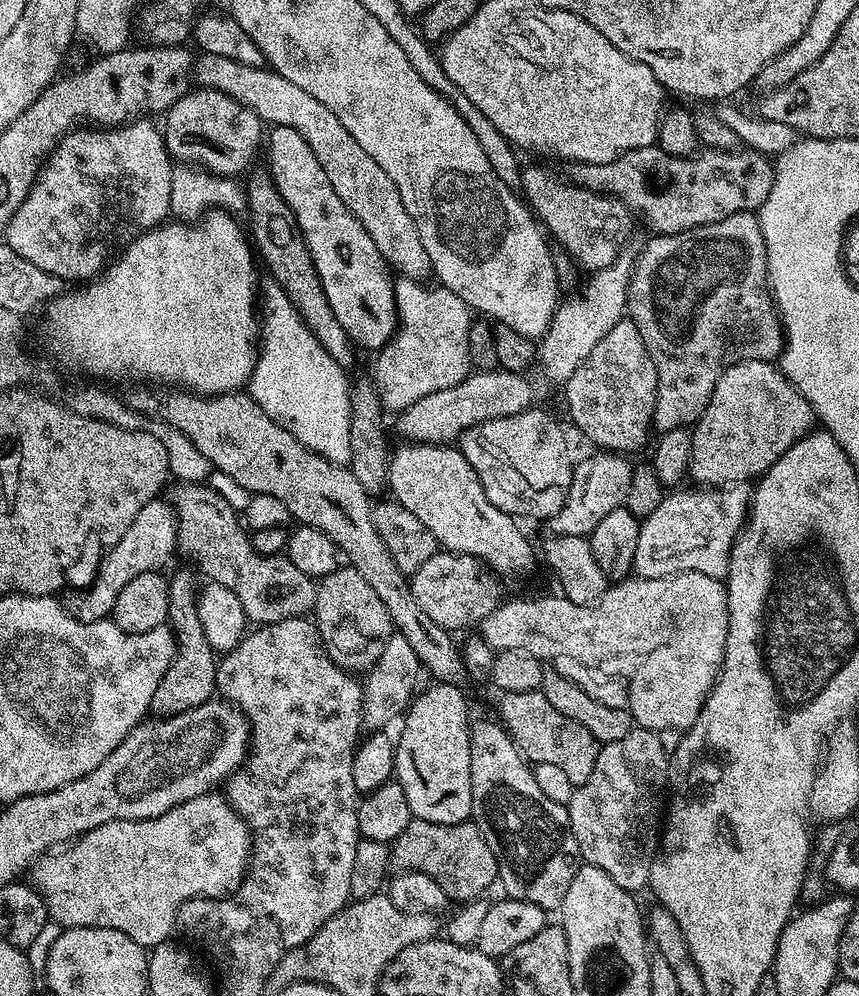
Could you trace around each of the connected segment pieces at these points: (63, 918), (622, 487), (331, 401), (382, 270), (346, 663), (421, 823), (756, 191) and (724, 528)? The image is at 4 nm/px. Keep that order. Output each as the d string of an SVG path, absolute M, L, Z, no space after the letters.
M223 795L190 798L166 814L145 820L115 820L75 837L67 846L45 854L30 869L31 887L44 900L49 917L66 928L118 930L145 950L169 939L177 927L176 916L187 900L220 898L231 893L250 864L250 829Z
M600 450L597 456L588 456L577 463L572 469L572 484L568 488L568 497L558 510L558 514L551 517L551 531L555 535L572 535L591 537L594 526L610 514L610 510L621 507L632 488L632 468L627 464L623 455L612 450Z
M275 294L264 304L262 312L262 347L259 349L256 366L252 370L250 394L266 410L271 420L292 432L298 442L305 444L312 452L325 456L330 462L347 465L352 459L350 446L350 380L344 377L345 369L320 343L316 335L304 325L304 319L296 313L296 307L287 296Z
M275 125L272 132L266 136L266 152L268 148L267 171L276 183L278 194L290 206L290 210L296 216L296 225L300 228L300 233L304 235L306 246L312 255L314 266L318 270L318 278L322 282L322 290L326 290L326 298L330 302L330 310L334 310L334 318L338 318L338 326L346 330L349 340L353 345L371 350L381 349L397 333L398 319L396 310L396 290L393 281L388 281L390 277L389 269L386 267L384 259L380 256L378 246L374 246L374 238L366 234L362 222L353 214L334 194L334 186L330 186L330 178L326 178L326 170L318 162L314 150L290 126Z
M349 564L338 566L330 574L321 577L316 589L312 618L317 632L321 635L325 652L336 665L347 672L355 672L354 670L364 672L371 668L377 658L381 656L386 642L394 634L392 619L386 606L382 603L382 598L378 597L374 588L370 586L370 582L362 577L361 572Z
M413 818L402 830L402 834L391 845L390 856L393 861L400 863L399 867L413 872L425 872L430 874L439 884L444 887L444 893L453 901L467 902L473 898L480 898L485 895L484 891L493 883L497 883L500 871L498 862L486 842L486 838L480 833L475 823L465 822L462 824L435 824L425 820Z
M658 146L635 148L624 152L618 158L601 164L581 164L572 162L567 165L567 179L579 184L581 188L589 188L602 196L621 200L636 216L641 216L653 229L653 233L669 236L675 232L685 232L698 226L706 226L710 222L722 222L722 218L730 218L739 212L755 213L770 194L774 164L767 155L751 150L732 152L701 151L689 159L672 157L664 153Z
M691 487L685 492L669 491L672 493L658 501L648 517L643 517L632 563L637 577L662 578L683 571L727 577L732 545L746 520L745 509L724 508L724 496L720 493L723 491Z

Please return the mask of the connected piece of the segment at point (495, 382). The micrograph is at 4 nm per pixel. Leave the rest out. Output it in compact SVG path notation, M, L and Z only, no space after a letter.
M493 370L491 372L473 371L458 386L450 390L438 390L434 394L426 394L418 402L414 402L410 407L399 413L396 428L404 436L409 436L409 441L417 444L439 444L447 445L455 436L463 437L469 428L474 428L478 424L485 424L488 420L497 420L513 416L519 412L526 412L533 407L532 384L528 381L527 375L519 372L506 372L503 370Z

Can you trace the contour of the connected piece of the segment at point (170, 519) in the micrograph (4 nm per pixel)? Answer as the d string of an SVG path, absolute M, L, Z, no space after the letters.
M160 498L151 500L146 502L146 506L142 506L142 510L138 510L134 522L130 522L130 530L126 530L126 534L122 534L122 538L118 538L115 546L105 552L100 569L87 588L68 590L63 593L64 611L69 616L73 616L83 624L109 619L118 602L118 594L122 594L122 589L132 579L138 578L138 574L160 572L163 564L171 558L172 552L174 556L178 548L176 543L178 525L171 507L165 501L163 504L162 501L163 499Z

